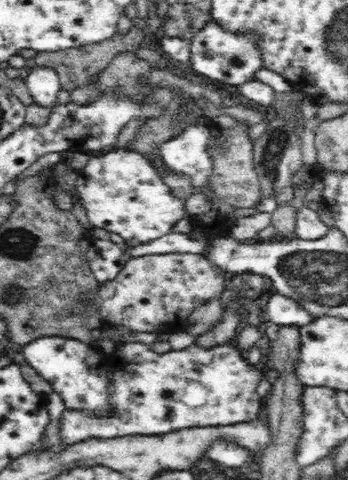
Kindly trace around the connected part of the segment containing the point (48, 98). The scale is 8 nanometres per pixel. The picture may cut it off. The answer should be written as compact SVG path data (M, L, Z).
M47 68L31 70L24 81L35 105L49 113L60 108L58 92L62 88L58 75L53 70Z

